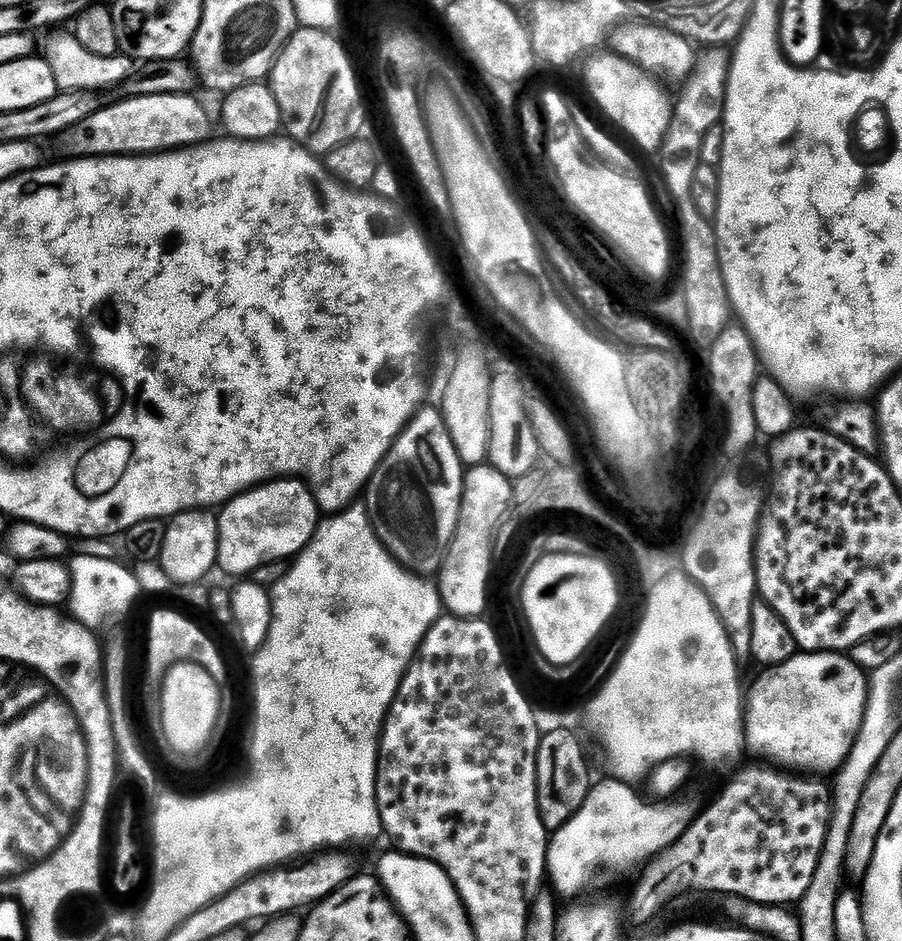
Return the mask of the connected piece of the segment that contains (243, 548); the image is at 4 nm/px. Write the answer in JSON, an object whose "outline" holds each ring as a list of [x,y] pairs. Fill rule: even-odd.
{"outline":[[[277,478],[257,484],[255,488],[249,488],[247,492],[232,497],[219,509],[218,519],[219,567],[224,567],[232,576],[240,576],[236,578],[244,578],[263,564],[287,561],[289,558],[299,556],[301,550],[312,541],[316,529],[321,527],[322,513],[320,505],[316,503],[316,496],[305,481],[299,478]]]}

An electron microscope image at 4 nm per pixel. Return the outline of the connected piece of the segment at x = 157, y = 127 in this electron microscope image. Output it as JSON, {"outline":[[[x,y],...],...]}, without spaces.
{"outline":[[[154,94],[153,96],[129,95],[128,100],[120,100],[117,104],[97,107],[82,122],[70,129],[72,148],[77,157],[95,158],[98,156],[151,156],[157,152],[174,152],[177,148],[192,148],[196,144],[205,143],[213,135],[212,120],[208,112],[195,100],[195,95]]]}

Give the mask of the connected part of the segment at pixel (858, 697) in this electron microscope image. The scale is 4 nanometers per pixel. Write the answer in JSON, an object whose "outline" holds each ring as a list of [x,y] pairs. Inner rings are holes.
{"outline":[[[800,652],[799,654],[795,656],[791,656],[791,658],[789,658],[786,662],[782,662],[781,664],[769,667],[767,671],[765,672],[768,672],[768,673],[766,673],[765,676],[762,677],[761,680],[758,681],[757,684],[753,686],[752,696],[750,692],[750,697],[747,699],[747,702],[746,702],[746,744],[747,744],[747,747],[749,749],[760,748],[760,752],[762,755],[773,756],[774,759],[781,760],[781,762],[780,761],[776,761],[776,762],[779,762],[781,765],[784,765],[784,766],[792,766],[788,764],[794,764],[796,767],[798,767],[795,769],[798,769],[798,770],[812,770],[808,768],[817,768],[817,770],[820,772],[828,772],[831,770],[831,768],[834,768],[834,770],[839,769],[841,765],[843,765],[844,762],[848,759],[848,755],[851,754],[852,747],[855,744],[857,732],[859,731],[860,727],[863,724],[864,712],[867,710],[868,694],[869,694],[869,677],[866,675],[864,669],[859,668],[859,666],[856,665],[856,663],[852,661],[851,655],[848,655],[848,654],[841,654],[839,652]]]}

